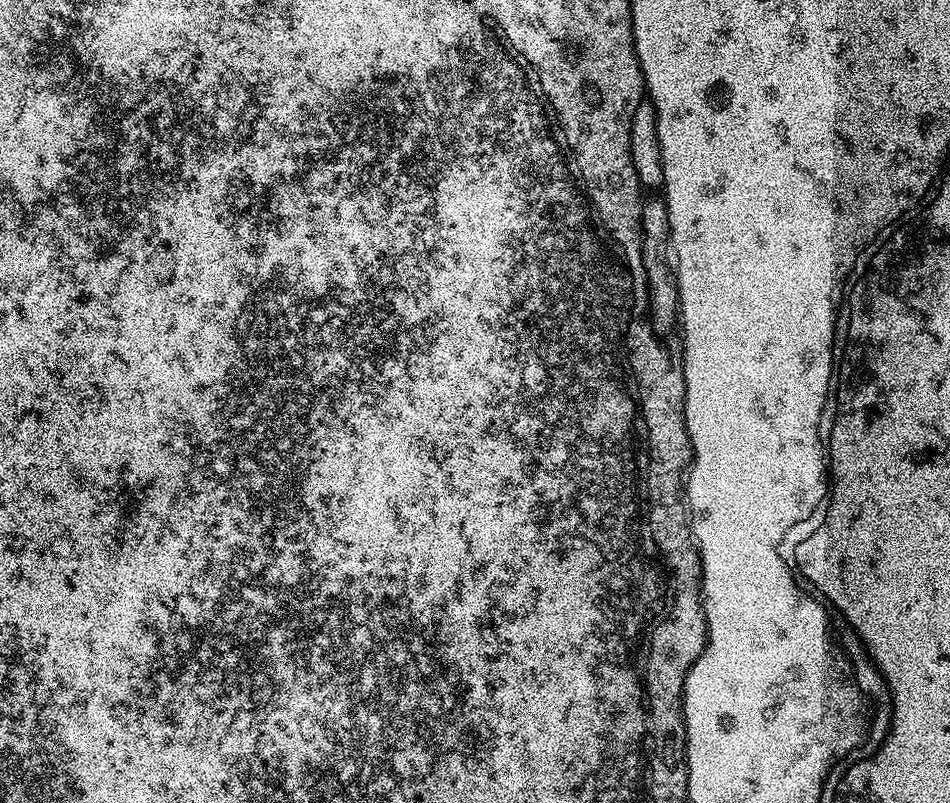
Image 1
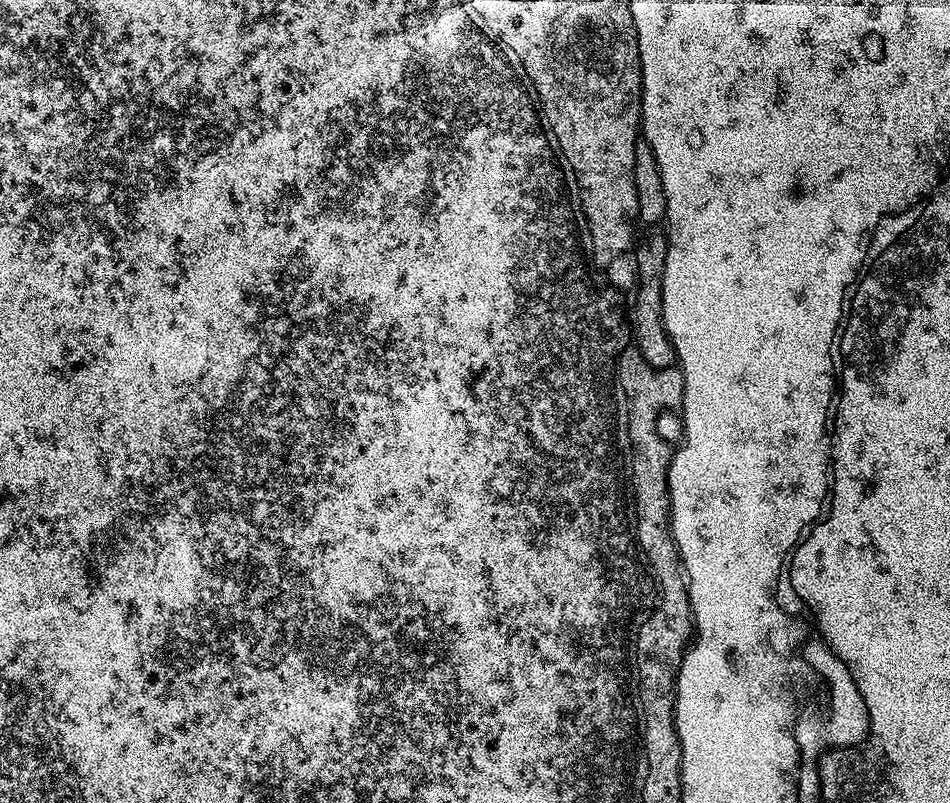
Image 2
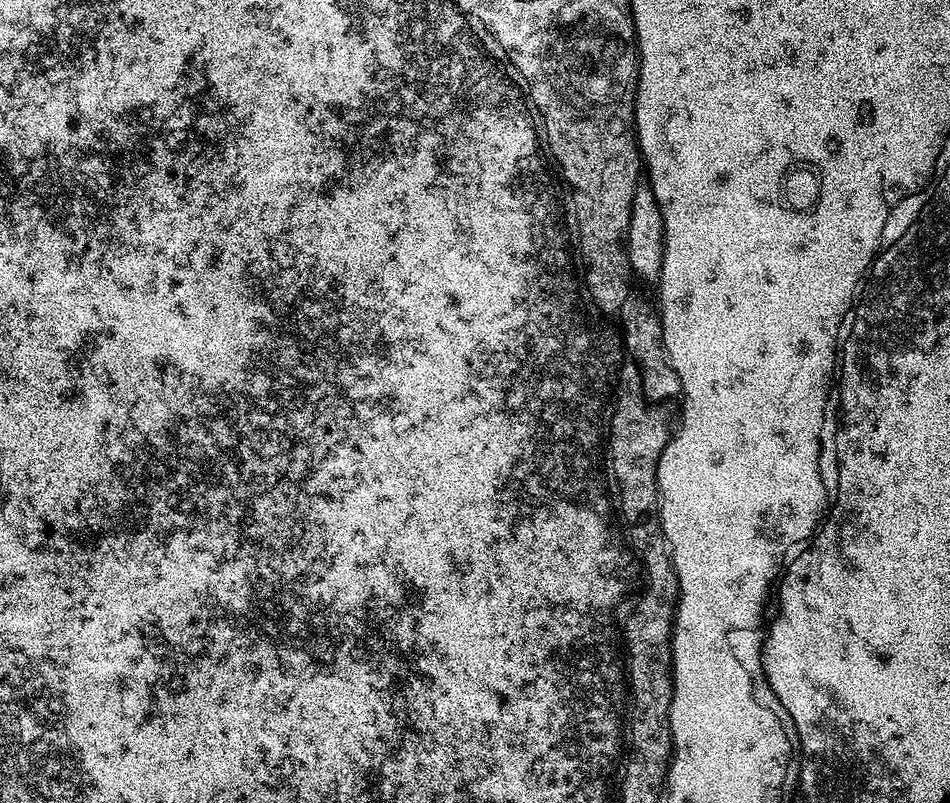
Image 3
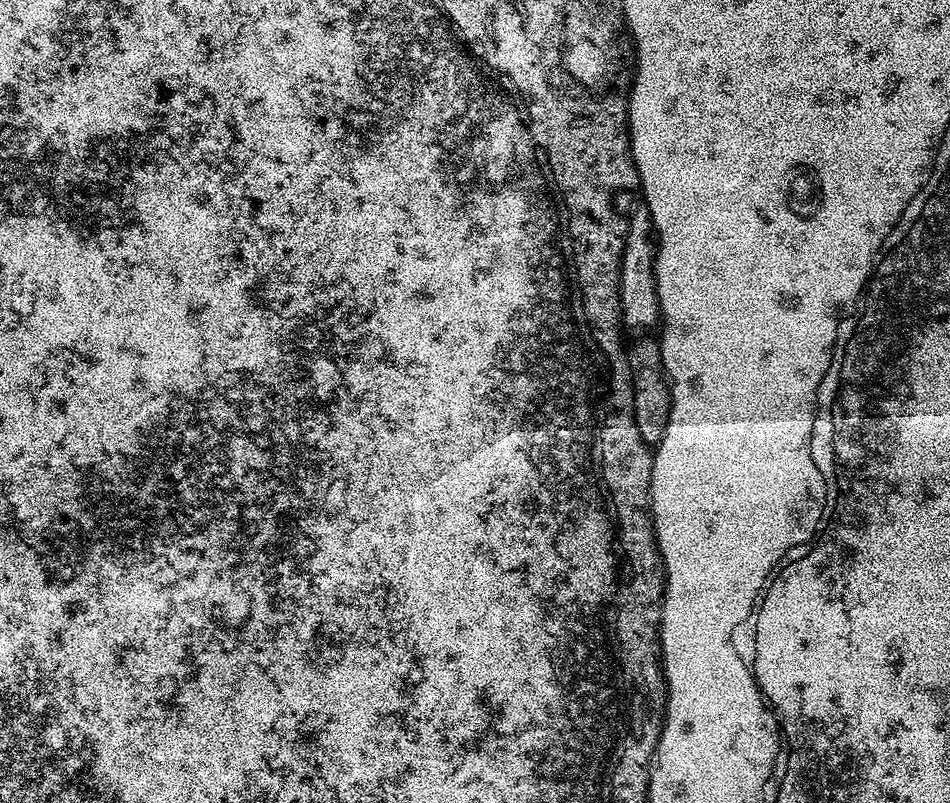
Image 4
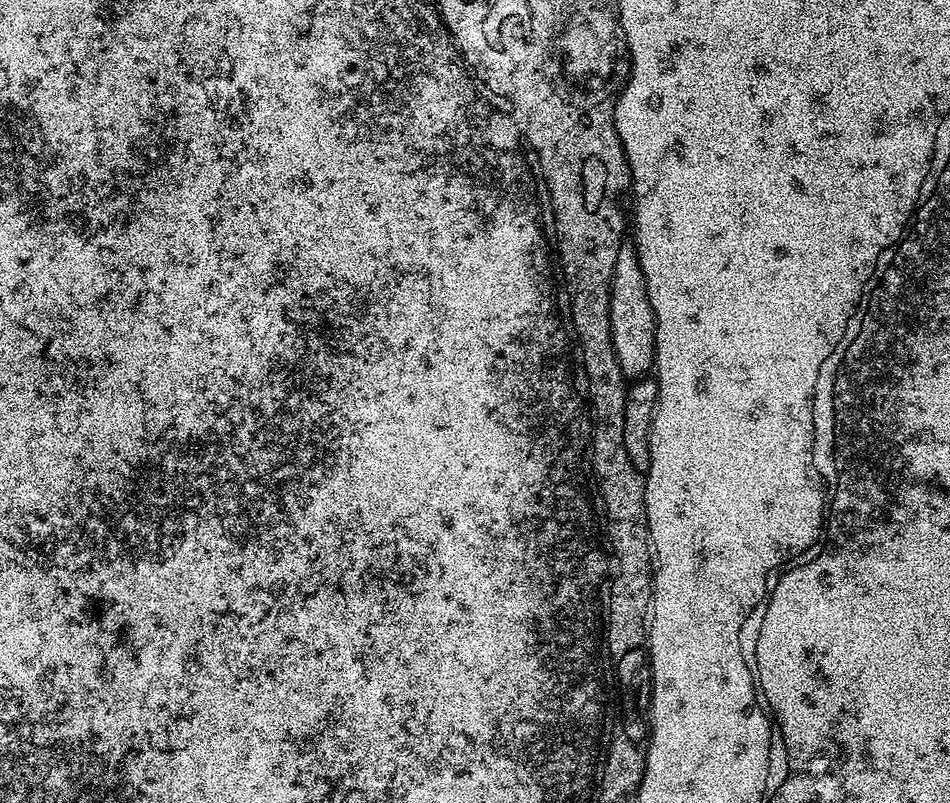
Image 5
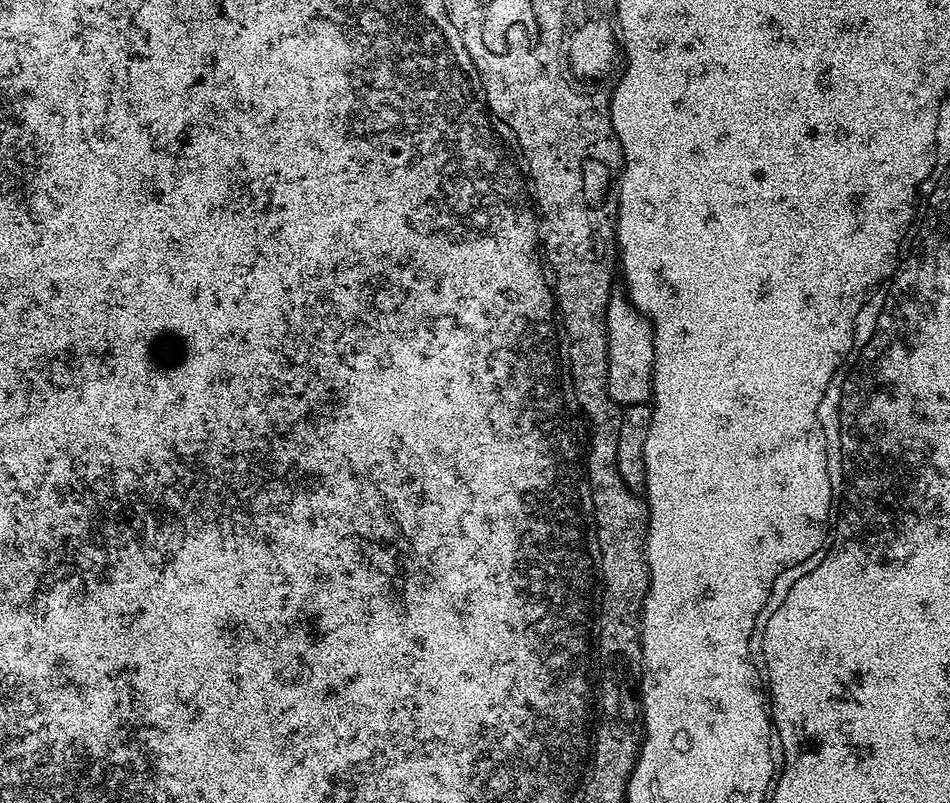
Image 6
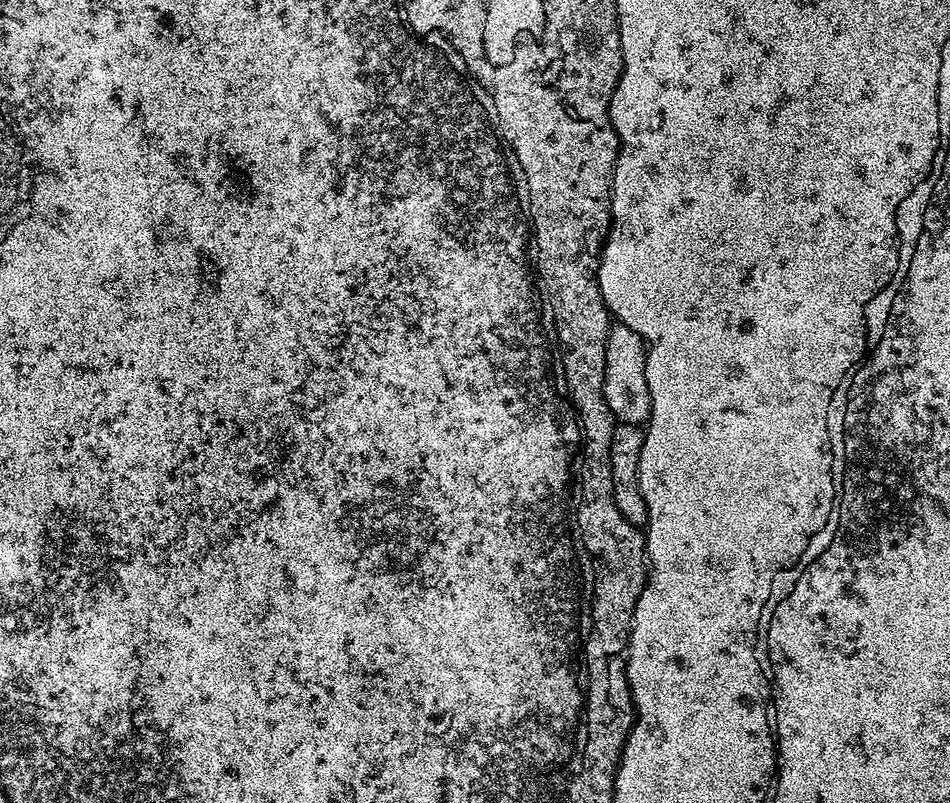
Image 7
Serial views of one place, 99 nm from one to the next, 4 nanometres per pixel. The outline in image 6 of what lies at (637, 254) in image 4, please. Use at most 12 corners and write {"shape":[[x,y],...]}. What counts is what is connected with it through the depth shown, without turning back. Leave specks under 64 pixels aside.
{"shape":[[623,291],[606,306],[608,393],[652,400],[656,331]]}

